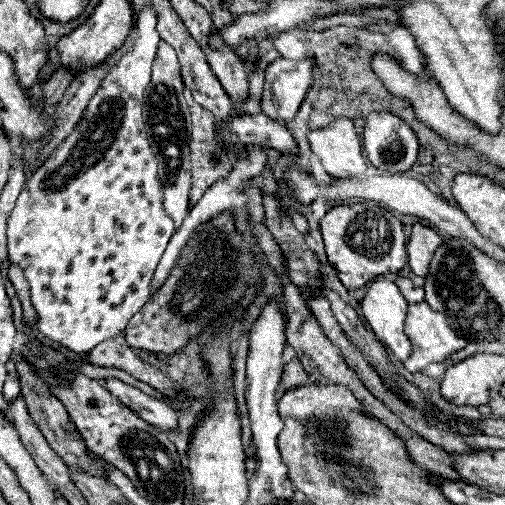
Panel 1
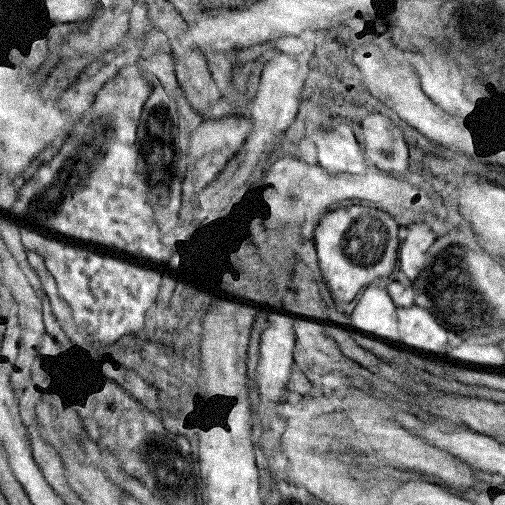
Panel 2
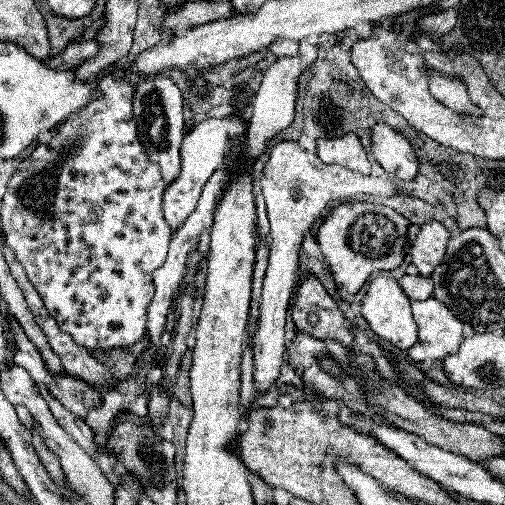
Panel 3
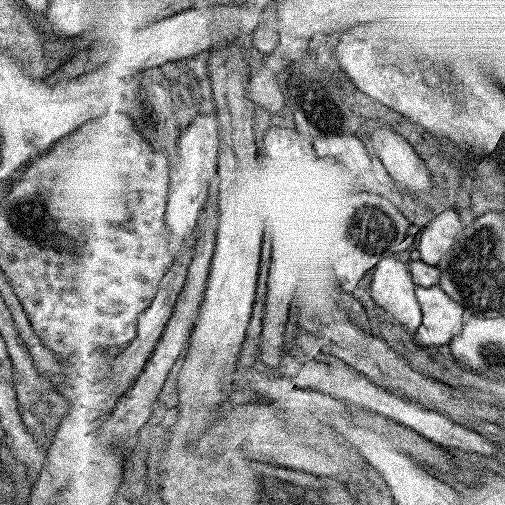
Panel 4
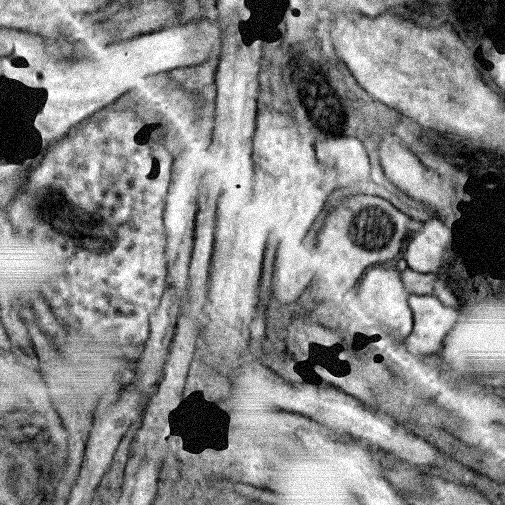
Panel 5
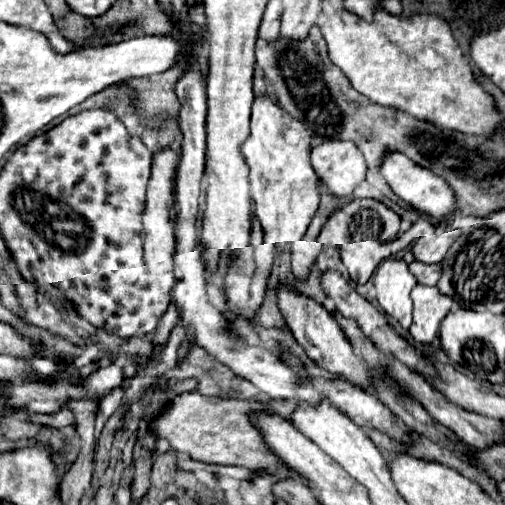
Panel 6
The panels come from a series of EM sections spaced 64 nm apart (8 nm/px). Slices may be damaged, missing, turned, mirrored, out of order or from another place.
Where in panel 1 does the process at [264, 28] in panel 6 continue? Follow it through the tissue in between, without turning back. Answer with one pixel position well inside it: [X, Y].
[288, 46]

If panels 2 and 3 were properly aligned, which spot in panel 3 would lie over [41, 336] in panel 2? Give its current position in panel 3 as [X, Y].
[24, 345]

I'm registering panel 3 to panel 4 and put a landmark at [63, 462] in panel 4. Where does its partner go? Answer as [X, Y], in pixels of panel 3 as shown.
[94, 452]

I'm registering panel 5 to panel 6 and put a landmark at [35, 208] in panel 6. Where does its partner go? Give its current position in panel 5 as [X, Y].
[67, 217]

